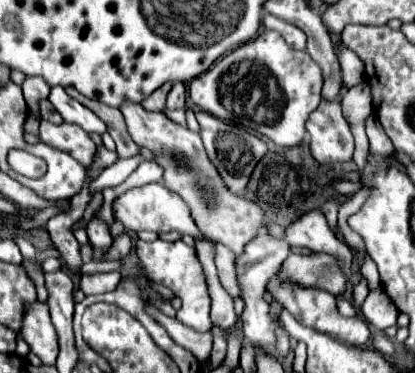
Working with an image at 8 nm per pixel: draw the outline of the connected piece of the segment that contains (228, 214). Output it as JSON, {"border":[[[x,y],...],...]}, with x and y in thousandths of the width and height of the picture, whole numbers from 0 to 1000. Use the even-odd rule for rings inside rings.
{"border":[[[294,276],[289,298],[304,319],[318,378],[333,394],[361,399],[371,421],[381,421],[381,442],[395,453],[395,501],[429,517],[448,539],[482,625],[506,646],[554,662],[569,684],[583,684],[588,657],[646,609],[646,582],[636,576],[631,555],[622,555],[612,539],[598,539],[588,523],[554,517],[525,453],[501,426],[477,357],[424,335],[400,314],[400,303],[361,303],[333,276]]]}

